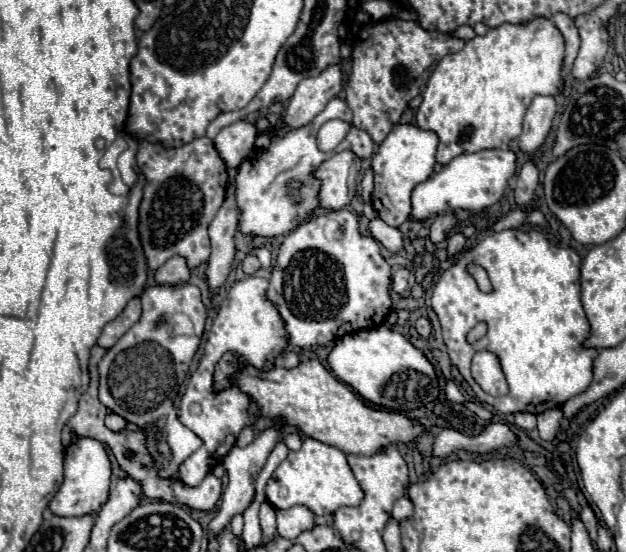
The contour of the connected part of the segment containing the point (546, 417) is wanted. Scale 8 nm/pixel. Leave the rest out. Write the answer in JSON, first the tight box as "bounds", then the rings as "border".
{"bounds":[538,408,562,440],"border":[[[554,408],[554,410],[546,410],[542,414],[538,414],[538,432],[542,440],[554,440],[556,432],[560,430],[560,420],[562,420],[562,410]]]}

